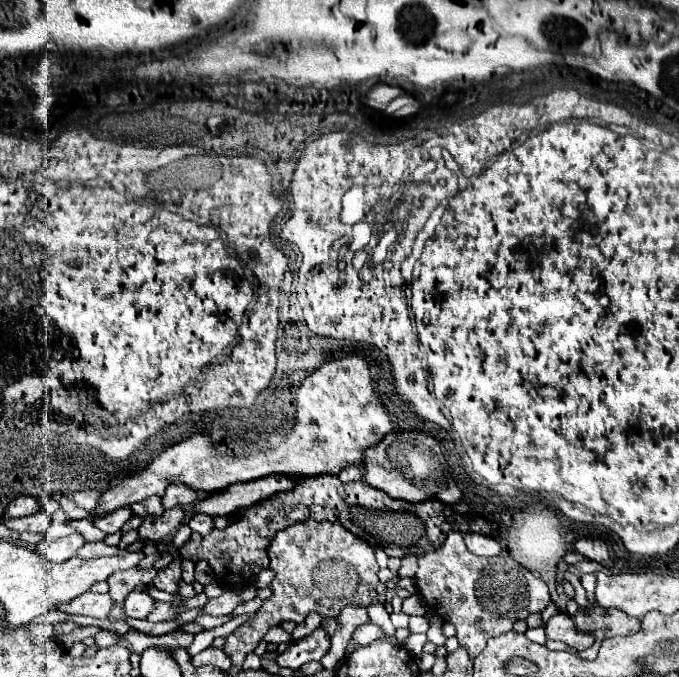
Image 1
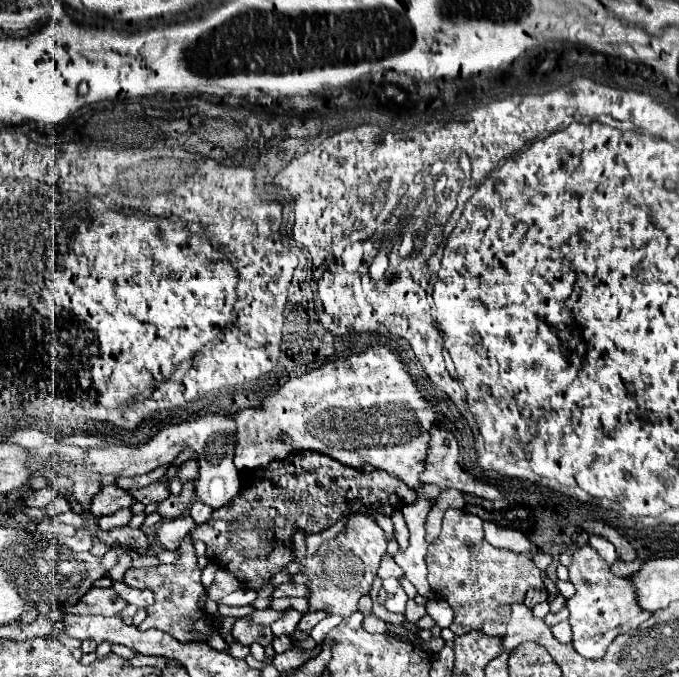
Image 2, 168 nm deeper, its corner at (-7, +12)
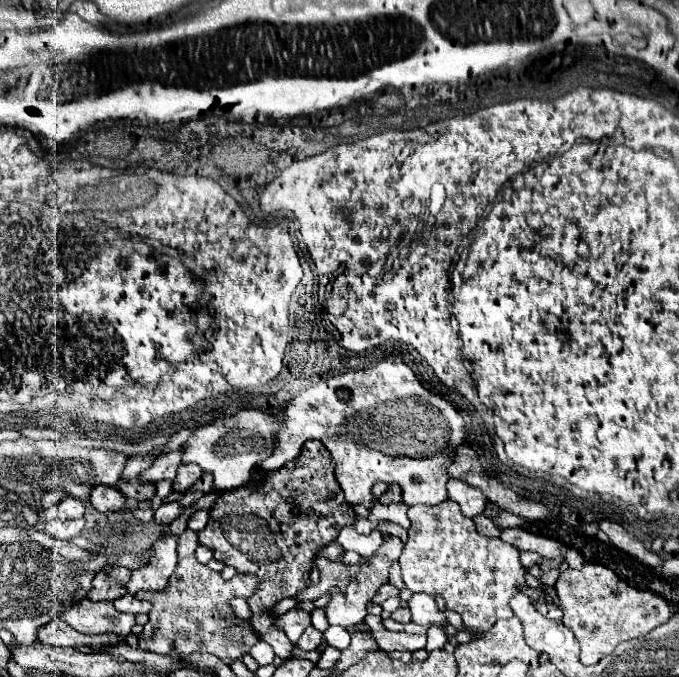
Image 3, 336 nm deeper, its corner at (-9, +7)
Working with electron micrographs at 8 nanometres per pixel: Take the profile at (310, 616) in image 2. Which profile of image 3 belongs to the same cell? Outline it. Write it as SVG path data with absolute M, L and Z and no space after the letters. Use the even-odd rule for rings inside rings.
M309 625L309 627L303 631L301 639L297 641L297 647L303 649L303 651L311 651L311 649L317 649L317 647L321 645L321 639L323 639L323 633L321 633L319 629L315 629L313 625Z

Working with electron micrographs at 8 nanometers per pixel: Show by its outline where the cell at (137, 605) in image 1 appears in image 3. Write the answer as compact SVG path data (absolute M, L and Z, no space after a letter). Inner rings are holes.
M125 593L125 595L119 597L119 599L115 599L113 603L115 603L115 609L125 611L125 613L133 613L133 615L137 615L137 613L149 613L151 607L153 607L149 601L137 599L137 597L129 595L129 593Z

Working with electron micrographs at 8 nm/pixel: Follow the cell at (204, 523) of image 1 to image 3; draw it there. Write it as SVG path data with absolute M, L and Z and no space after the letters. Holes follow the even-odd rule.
M195 511L195 513L191 515L187 527L193 529L193 531L199 531L199 529L203 529L203 527L207 525L207 521L209 521L209 513L207 513L207 511Z

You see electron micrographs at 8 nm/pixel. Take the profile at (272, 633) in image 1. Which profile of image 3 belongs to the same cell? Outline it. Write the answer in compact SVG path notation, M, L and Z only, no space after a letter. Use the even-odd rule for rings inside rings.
M291 609L291 611L287 611L287 613L279 615L279 617L275 617L273 629L285 631L287 637L289 637L293 643L297 643L299 637L301 637L301 633L303 633L303 629L305 629L309 623L311 623L311 621L309 621L309 613L307 613L307 611Z

